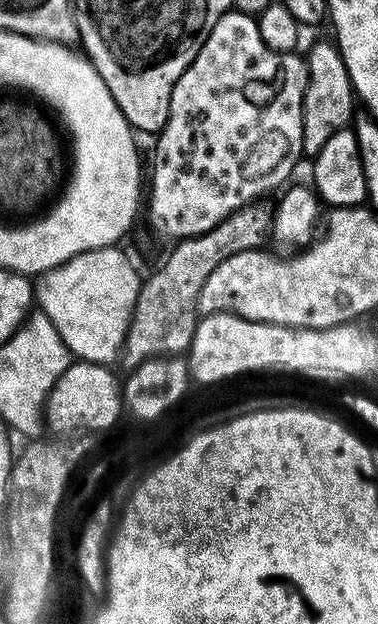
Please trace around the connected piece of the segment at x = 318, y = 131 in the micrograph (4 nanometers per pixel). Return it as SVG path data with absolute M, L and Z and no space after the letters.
M334 41L317 43L311 51L306 51L305 57L309 84L305 88L303 101L303 152L304 155L314 156L321 152L321 148L325 148L329 136L344 129L352 121L357 110L357 99L351 88L349 72Z

